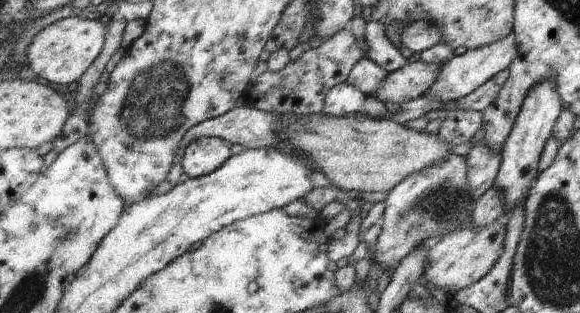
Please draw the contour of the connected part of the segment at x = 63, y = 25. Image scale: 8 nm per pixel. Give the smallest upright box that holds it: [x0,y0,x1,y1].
[27,17,107,86]

